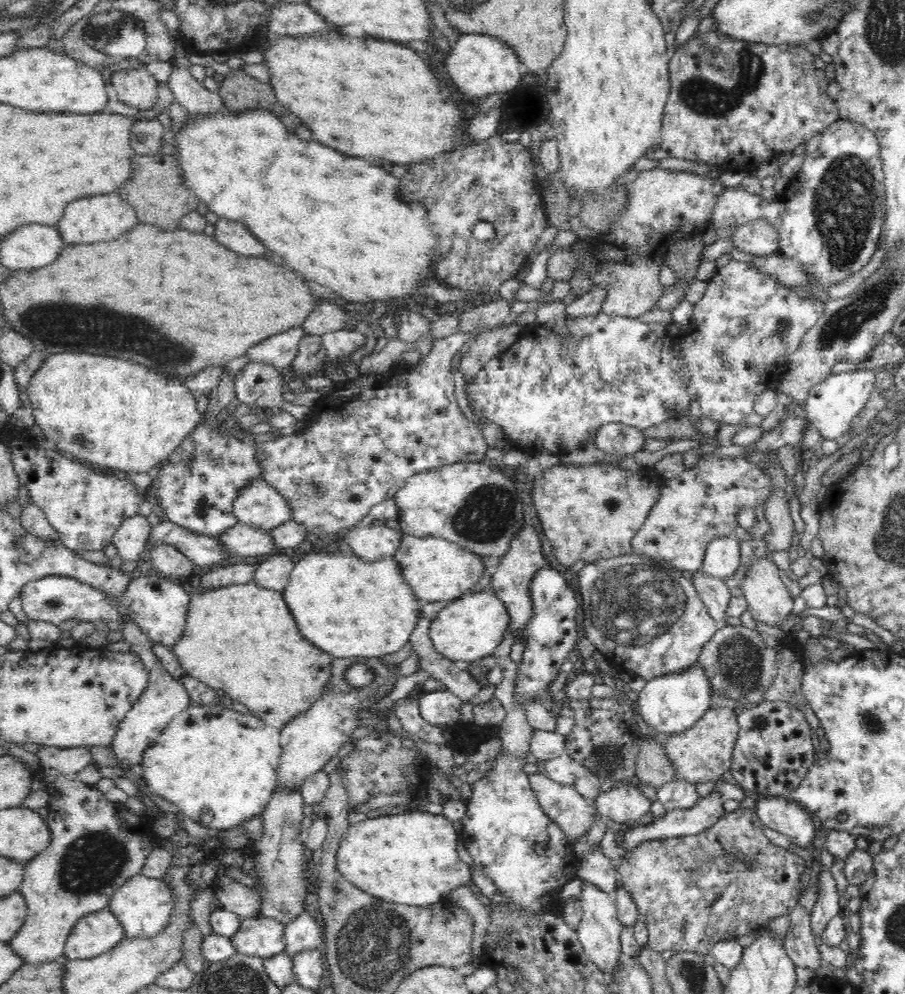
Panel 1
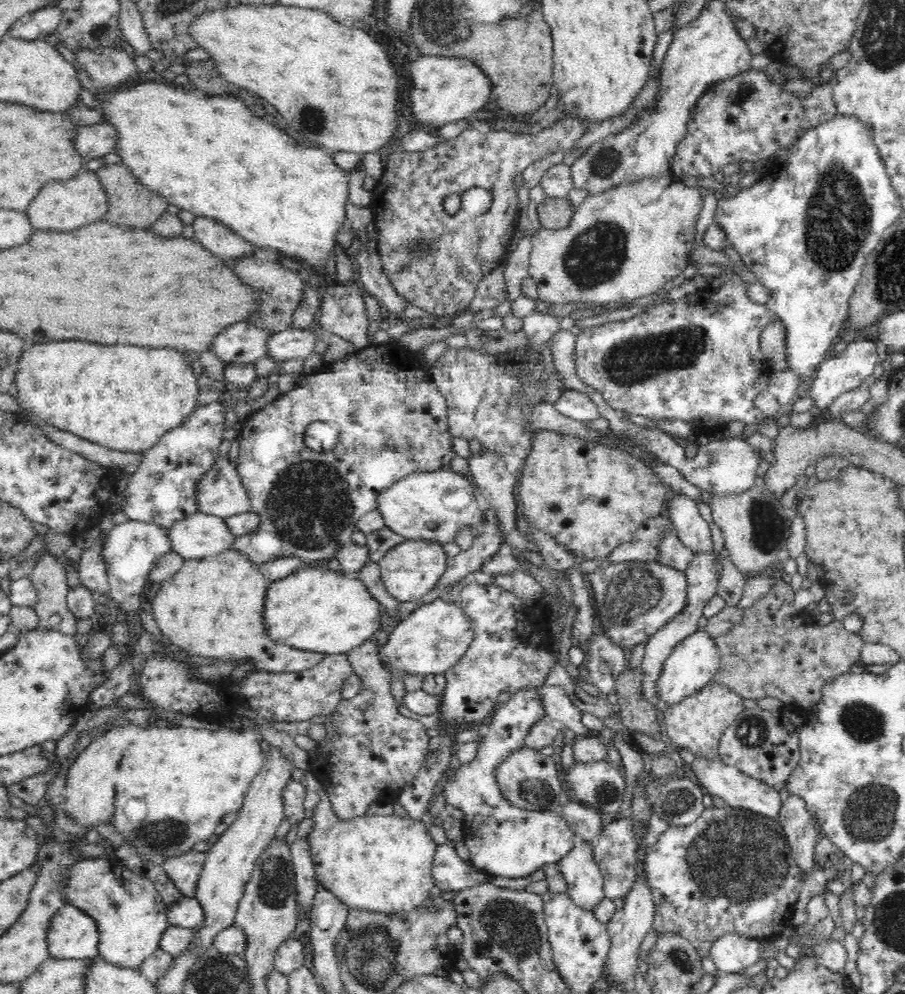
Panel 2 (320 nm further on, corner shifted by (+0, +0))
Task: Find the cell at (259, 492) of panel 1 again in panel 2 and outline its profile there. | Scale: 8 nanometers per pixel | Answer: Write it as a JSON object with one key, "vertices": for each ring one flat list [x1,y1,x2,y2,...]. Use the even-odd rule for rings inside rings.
{"vertices":[[228,455,221,456,212,470,198,482,200,512,230,518,254,513,252,497,238,473,238,459,232,462]]}

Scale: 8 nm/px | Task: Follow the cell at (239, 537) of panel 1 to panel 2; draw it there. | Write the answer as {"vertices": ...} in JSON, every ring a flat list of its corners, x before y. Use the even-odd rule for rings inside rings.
{"vertices":[[202,513,192,514,185,521,168,528,173,551,185,560,198,560,233,548,237,536,225,518]]}

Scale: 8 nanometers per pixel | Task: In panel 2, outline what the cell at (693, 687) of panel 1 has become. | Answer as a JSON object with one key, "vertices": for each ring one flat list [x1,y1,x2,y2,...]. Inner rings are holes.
{"vertices":[[698,630,695,634,680,641,666,659,662,672,656,681,655,699,666,702,669,707,674,707,681,704,686,698,694,697,712,682,712,678,718,672,719,664,720,654,715,641,704,633,704,630]]}

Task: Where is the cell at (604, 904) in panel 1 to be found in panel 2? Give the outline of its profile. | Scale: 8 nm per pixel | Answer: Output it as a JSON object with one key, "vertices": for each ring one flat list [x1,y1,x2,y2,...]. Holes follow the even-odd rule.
{"vertices":[[577,840,575,848,559,862,572,902,582,910,593,910,606,898,604,877,595,861,592,845]]}

